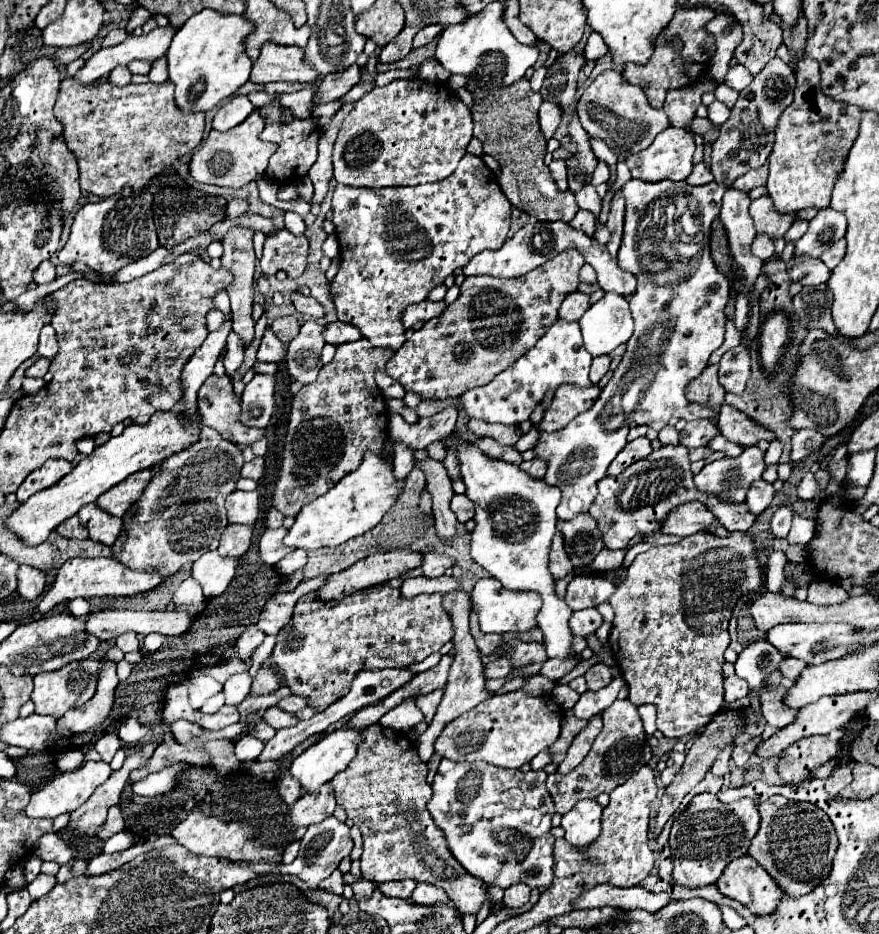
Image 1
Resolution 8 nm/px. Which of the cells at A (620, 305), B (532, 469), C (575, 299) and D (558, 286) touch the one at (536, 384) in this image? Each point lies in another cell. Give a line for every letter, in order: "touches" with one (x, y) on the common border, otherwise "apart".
A: touches (583, 341)
B: apart
C: touches (567, 321)
D: touches (510, 364)

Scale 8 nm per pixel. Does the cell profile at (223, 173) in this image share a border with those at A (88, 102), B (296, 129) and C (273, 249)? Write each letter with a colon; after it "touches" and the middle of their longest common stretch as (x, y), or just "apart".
A: touches (199, 145)
B: touches (266, 140)
C: apart

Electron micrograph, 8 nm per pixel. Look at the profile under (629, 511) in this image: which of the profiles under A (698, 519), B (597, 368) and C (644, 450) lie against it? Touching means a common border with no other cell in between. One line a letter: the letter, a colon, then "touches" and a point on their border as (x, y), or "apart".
A: touches (680, 505)
B: apart
C: touches (630, 464)

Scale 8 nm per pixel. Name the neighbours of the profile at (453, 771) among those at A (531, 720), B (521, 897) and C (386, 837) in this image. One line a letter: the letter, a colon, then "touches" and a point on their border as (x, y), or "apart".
A: touches (482, 761)
B: touches (519, 883)
C: touches (446, 844)

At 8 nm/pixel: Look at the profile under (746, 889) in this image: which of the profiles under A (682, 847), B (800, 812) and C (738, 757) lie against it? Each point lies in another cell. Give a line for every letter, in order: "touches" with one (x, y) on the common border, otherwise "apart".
A: touches (727, 865)
B: touches (766, 872)
C: apart

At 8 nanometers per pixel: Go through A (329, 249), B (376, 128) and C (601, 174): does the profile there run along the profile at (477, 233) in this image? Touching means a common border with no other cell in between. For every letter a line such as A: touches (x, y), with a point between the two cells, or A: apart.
A: touches (338, 242)
B: touches (404, 185)
C: apart

